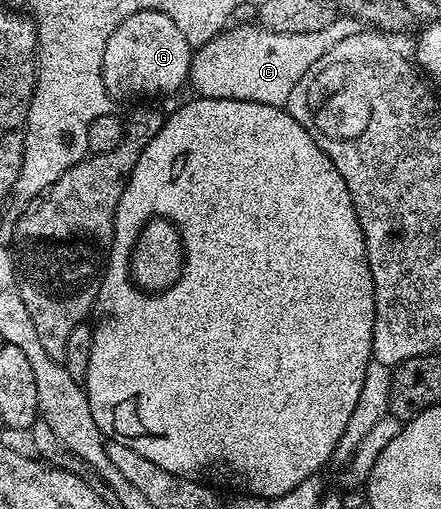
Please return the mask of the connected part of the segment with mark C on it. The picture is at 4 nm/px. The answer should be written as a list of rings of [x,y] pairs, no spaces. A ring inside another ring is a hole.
[[[347,16],[335,17],[328,28],[320,28],[320,32],[272,32],[261,24],[254,26],[238,26],[227,28],[193,51],[190,59],[189,85],[194,85],[194,94],[203,98],[219,98],[220,100],[248,100],[256,104],[285,107],[288,96],[292,96],[292,88],[300,81],[300,76],[324,56],[326,50],[336,48],[340,40],[348,40],[348,36],[363,33],[363,23]]]

